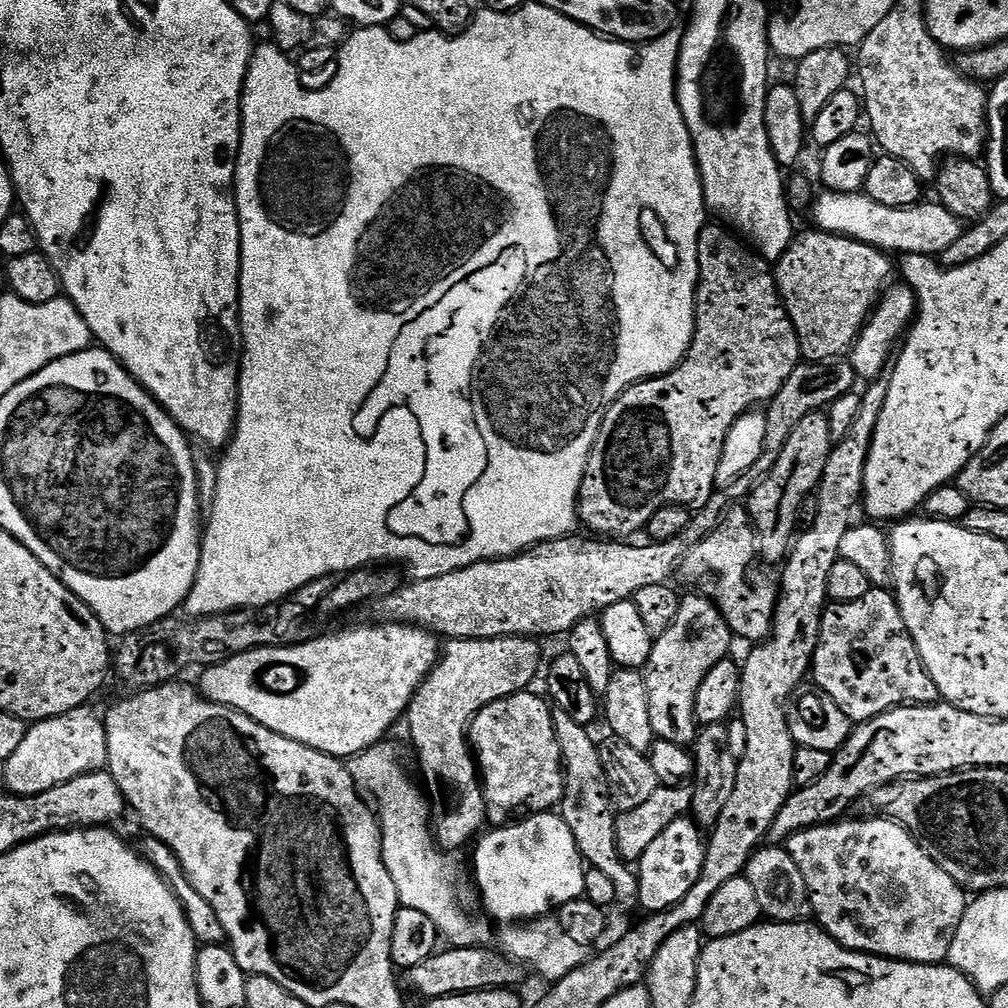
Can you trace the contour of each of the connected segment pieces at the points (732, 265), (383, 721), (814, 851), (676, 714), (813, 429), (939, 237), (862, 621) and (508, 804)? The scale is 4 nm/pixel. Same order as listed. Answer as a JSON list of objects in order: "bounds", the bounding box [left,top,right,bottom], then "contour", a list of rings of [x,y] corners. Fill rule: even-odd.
[{"bounds":[578,223,800,538],"contour":[[[709,223],[700,232],[698,242],[698,266],[700,267],[700,281],[696,287],[696,329],[692,335],[692,344],[688,353],[681,360],[678,367],[672,369],[665,376],[656,376],[652,380],[641,380],[639,384],[633,384],[617,398],[610,406],[610,410],[604,415],[604,421],[600,427],[600,433],[592,453],[588,459],[588,465],[584,471],[584,477],[580,483],[580,498],[578,501],[578,520],[581,525],[589,528],[588,532],[600,538],[632,538],[635,532],[643,533],[648,527],[650,518],[658,514],[666,506],[677,504],[679,508],[697,510],[706,506],[717,489],[716,471],[718,462],[722,458],[722,446],[726,442],[726,434],[745,414],[753,411],[757,406],[767,405],[782,390],[786,378],[800,363],[800,339],[794,330],[794,326],[788,317],[788,311],[784,309],[784,300],[776,285],[776,274],[773,265],[760,255],[759,251],[753,250],[739,235],[733,234],[727,227],[719,223]]]},{"bounds":[198,623,442,756],"contour":[[[367,623],[332,632],[329,636],[317,635],[304,644],[255,648],[229,656],[221,664],[203,669],[198,691],[215,704],[238,710],[254,718],[254,722],[327,756],[356,756],[381,743],[387,737],[384,735],[395,726],[396,719],[407,713],[408,705],[423,686],[424,679],[432,673],[442,651],[441,641],[424,628],[411,624]]]},{"bounds":[786,818,970,964],"contour":[[[844,818],[839,822],[822,824],[818,828],[808,828],[804,832],[794,834],[786,842],[786,847],[798,870],[802,870],[802,878],[806,878],[806,890],[810,894],[815,923],[829,932],[841,946],[852,952],[882,956],[886,960],[905,960],[908,964],[942,964],[947,961],[954,934],[958,930],[958,922],[962,922],[962,914],[968,909],[970,900],[960,884],[954,882],[954,878],[950,878],[950,874],[946,874],[946,870],[942,870],[942,866],[938,866],[938,862],[934,862],[934,858],[930,858],[930,854],[926,854],[922,846],[918,846],[918,842],[908,833],[907,828],[897,824],[895,820],[883,818]]]},{"bounds":[644,595,734,746],"contour":[[[685,595],[681,599],[676,620],[670,626],[670,630],[666,630],[666,634],[655,637],[644,677],[650,698],[650,726],[654,726],[654,734],[666,742],[685,746],[695,745],[698,735],[696,718],[698,686],[702,686],[706,674],[710,674],[710,670],[715,664],[729,659],[731,652],[728,651],[732,648],[732,640],[734,641],[734,633],[726,622],[726,618],[713,601],[707,595],[704,596]]]},{"bounds":[746,410,833,561],"contour":[[[817,410],[806,414],[798,426],[786,438],[774,470],[754,489],[746,501],[748,515],[756,525],[756,535],[762,545],[762,552],[772,560],[783,561],[789,555],[797,535],[796,519],[800,516],[800,507],[804,499],[811,497],[820,486],[822,470],[826,470],[826,458],[830,458],[833,446],[830,422],[827,411]]]},{"bounds":[812,190,965,257],"contour":[[[829,190],[821,191],[817,198],[816,205],[812,208],[812,216],[816,219],[815,227],[821,232],[831,232],[833,236],[849,236],[851,240],[860,240],[871,248],[881,249],[889,254],[922,254],[923,256],[939,257],[946,246],[950,246],[957,238],[962,238],[965,225],[950,210],[946,210],[939,202],[927,204],[921,202],[910,208],[891,208],[874,202],[867,194],[857,192],[834,192]]]},{"bounds":[810,587,940,725],"contour":[[[872,587],[866,598],[858,598],[858,602],[829,603],[825,607],[820,628],[820,644],[812,655],[810,676],[811,679],[816,679],[817,686],[821,688],[817,689],[831,703],[836,704],[848,720],[857,725],[877,720],[891,708],[935,704],[940,700],[938,686],[934,686],[934,678],[930,678],[918,654],[918,646],[902,618],[900,603],[887,588]]]},{"bounds":[470,690,564,826],"contour":[[[532,690],[515,692],[512,696],[490,702],[490,706],[483,708],[472,719],[470,743],[478,761],[479,775],[482,777],[484,803],[488,809],[487,819],[496,826],[507,825],[512,818],[508,816],[514,815],[527,804],[527,811],[535,814],[555,809],[564,799],[564,754],[552,721],[553,709],[543,695],[535,696],[534,693]]]}]

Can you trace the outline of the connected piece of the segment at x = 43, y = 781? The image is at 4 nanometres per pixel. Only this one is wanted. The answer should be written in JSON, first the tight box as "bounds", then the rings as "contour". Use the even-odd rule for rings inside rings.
{"bounds":[3,706,108,796],"contour":[[[92,706],[75,708],[29,727],[22,746],[3,765],[6,787],[13,796],[37,796],[56,784],[108,767],[108,730]]]}

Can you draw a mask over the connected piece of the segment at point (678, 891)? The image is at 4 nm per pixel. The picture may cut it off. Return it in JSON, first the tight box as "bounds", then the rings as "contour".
{"bounds":[638,818,706,913],"contour":[[[681,818],[670,822],[658,838],[646,849],[646,854],[638,862],[638,879],[640,882],[640,903],[645,913],[664,912],[680,904],[690,890],[694,890],[694,882],[702,874],[702,862],[706,862],[706,836],[691,819]]]}

